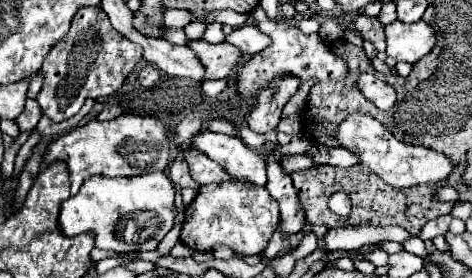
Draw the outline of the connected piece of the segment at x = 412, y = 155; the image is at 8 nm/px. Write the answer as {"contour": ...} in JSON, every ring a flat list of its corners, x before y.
{"contour":[[353,113,349,115,341,125,335,127,335,139,337,143,359,157,359,165,367,167,371,173,381,175,381,179,389,185,395,187,413,187,413,185,425,185,425,183,437,183,445,177,449,177,453,163,427,147,417,147,417,145,407,145,397,141,383,123,373,119,370,115,363,113]]}

